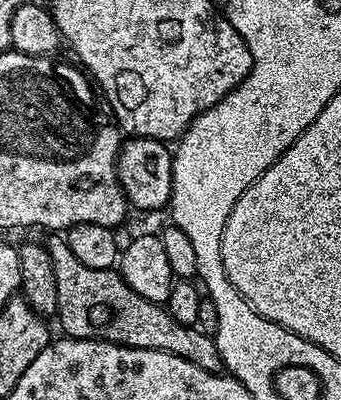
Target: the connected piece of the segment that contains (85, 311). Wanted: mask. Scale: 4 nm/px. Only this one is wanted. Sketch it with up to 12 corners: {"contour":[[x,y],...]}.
{"contour":[[65,236],[44,244],[67,337],[223,372],[218,341],[89,269]]}

